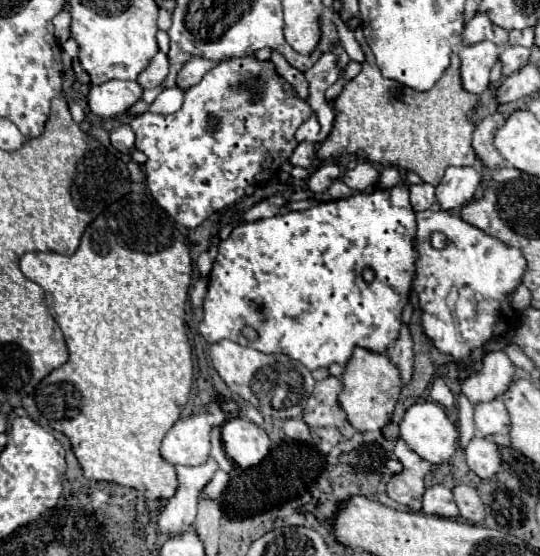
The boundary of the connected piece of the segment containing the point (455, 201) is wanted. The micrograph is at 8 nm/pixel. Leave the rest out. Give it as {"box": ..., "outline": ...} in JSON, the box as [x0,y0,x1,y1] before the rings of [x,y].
{"box":[437,167,483,209],"outline":[[[449,167],[437,187],[437,203],[441,209],[461,209],[473,199],[475,189],[481,185],[483,175],[475,167]]]}

